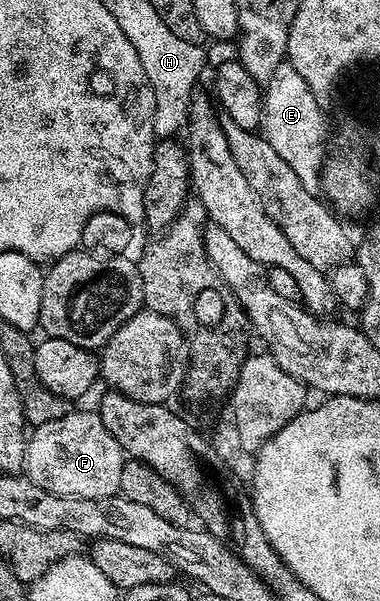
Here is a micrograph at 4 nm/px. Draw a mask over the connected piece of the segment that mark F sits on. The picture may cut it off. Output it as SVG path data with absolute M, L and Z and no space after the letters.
M70 410L63 418L38 424L28 433L23 472L35 486L51 494L98 500L120 493L126 459L96 411Z

